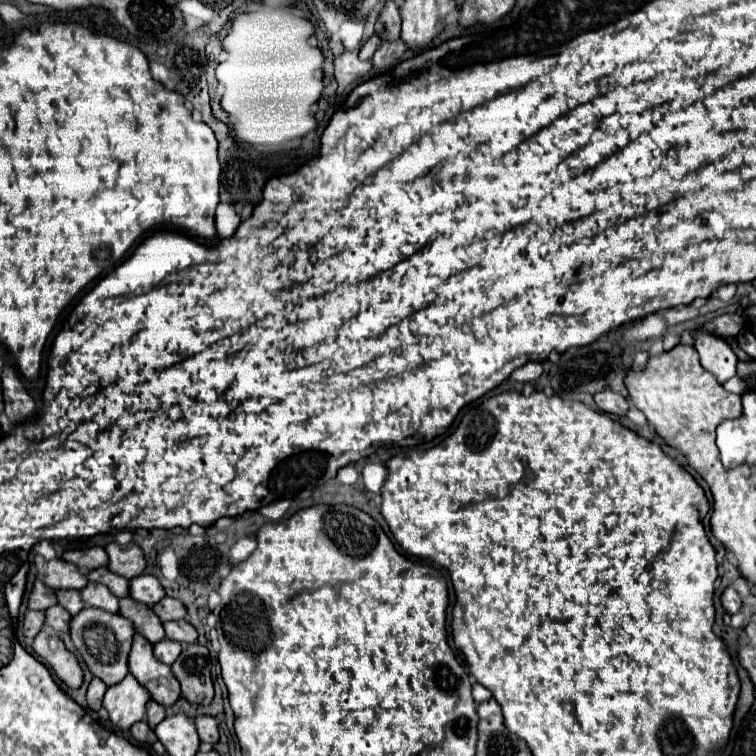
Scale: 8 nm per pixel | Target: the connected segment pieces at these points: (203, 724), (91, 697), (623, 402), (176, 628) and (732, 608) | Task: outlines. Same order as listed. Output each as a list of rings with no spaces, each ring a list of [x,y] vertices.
[[[201,715],[201,717],[195,717],[195,727],[197,727],[197,733],[199,733],[199,739],[203,743],[217,743],[219,739],[219,731],[217,731],[217,721],[215,717],[211,715]]]
[[[93,677],[91,683],[89,683],[89,689],[87,689],[87,705],[89,705],[91,711],[99,711],[101,709],[101,701],[103,701],[105,691],[107,691],[107,685],[101,679]]]
[[[601,391],[595,395],[595,405],[605,411],[605,413],[611,413],[611,415],[627,415],[627,409],[629,409],[629,403],[625,397],[621,397],[619,393],[613,393],[613,391]]]
[[[179,619],[179,621],[167,621],[163,623],[163,629],[165,629],[165,637],[167,639],[173,639],[173,641],[179,641],[179,643],[195,643],[197,641],[197,631],[193,625],[189,625],[185,619]]]
[[[725,589],[725,593],[721,595],[721,603],[723,603],[725,611],[731,613],[731,615],[733,615],[733,613],[739,613],[739,609],[741,609],[741,605],[743,605],[735,589]]]

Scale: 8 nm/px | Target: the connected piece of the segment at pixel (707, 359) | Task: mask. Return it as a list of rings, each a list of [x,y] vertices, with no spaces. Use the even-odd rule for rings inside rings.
[[[697,331],[695,349],[699,353],[703,369],[713,373],[721,385],[737,375],[737,355],[725,339]]]

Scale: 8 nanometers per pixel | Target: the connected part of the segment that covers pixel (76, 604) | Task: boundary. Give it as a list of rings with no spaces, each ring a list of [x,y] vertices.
[[[57,589],[55,595],[57,595],[57,603],[63,605],[63,609],[67,609],[71,615],[81,611],[83,601],[81,601],[81,595],[77,589],[61,589],[61,591]]]

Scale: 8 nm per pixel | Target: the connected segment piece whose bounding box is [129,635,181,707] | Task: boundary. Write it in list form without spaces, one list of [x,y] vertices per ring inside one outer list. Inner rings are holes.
[[[135,635],[133,639],[129,673],[139,681],[141,687],[149,691],[151,699],[163,707],[171,707],[181,695],[179,681],[171,673],[171,667],[153,657],[153,645],[141,635]]]

